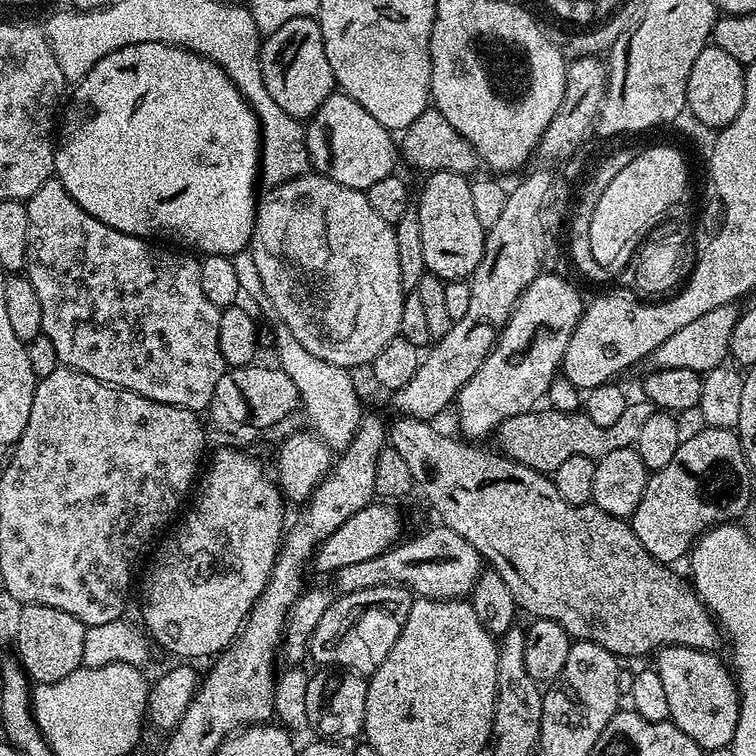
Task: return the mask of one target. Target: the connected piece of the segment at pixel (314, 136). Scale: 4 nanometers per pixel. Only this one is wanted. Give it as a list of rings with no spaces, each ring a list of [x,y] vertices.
[[[336,90],[307,121],[308,159],[311,167],[321,176],[329,176],[342,186],[367,190],[382,178],[397,171],[398,144],[393,133],[371,114],[366,114],[354,98]]]

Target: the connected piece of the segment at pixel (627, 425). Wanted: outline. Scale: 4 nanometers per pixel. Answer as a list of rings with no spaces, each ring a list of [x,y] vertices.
[[[643,398],[633,399],[626,406],[622,418],[610,426],[597,426],[590,422],[583,411],[559,412],[547,406],[537,407],[531,412],[514,414],[514,418],[506,418],[498,425],[494,433],[494,440],[500,443],[499,451],[510,460],[532,468],[535,472],[551,474],[566,462],[566,458],[581,456],[591,460],[600,460],[613,450],[622,450],[635,445],[642,426],[654,411],[653,404]]]

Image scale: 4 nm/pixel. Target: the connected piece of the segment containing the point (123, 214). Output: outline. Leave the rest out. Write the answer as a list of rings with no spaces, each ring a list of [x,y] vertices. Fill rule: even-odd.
[[[140,42],[134,46],[124,46],[122,50],[114,50],[114,54],[106,54],[106,58],[102,58],[102,62],[98,62],[94,66],[94,70],[90,70],[90,74],[86,74],[83,80],[75,85],[76,93],[72,96],[72,105],[68,108],[68,113],[63,113],[62,127],[58,132],[58,143],[56,146],[56,167],[54,169],[55,179],[62,182],[62,186],[70,194],[70,198],[74,198],[74,202],[78,202],[78,206],[82,206],[82,210],[86,210],[86,214],[90,214],[94,218],[98,218],[98,222],[106,222],[106,226],[114,226],[114,230],[122,230],[131,236],[142,236],[145,238],[160,238],[156,236],[165,236],[168,240],[177,240],[180,245],[188,250],[195,250],[204,256],[236,256],[239,252],[245,251],[252,243],[252,237],[256,231],[256,209],[258,207],[258,195],[256,196],[256,180],[258,184],[258,173],[260,171],[260,123],[256,121],[254,110],[246,102],[246,98],[234,86],[231,78],[222,71],[212,60],[207,60],[204,56],[198,55],[197,52],[191,52],[185,48],[175,48],[173,44],[163,44],[162,42]]]

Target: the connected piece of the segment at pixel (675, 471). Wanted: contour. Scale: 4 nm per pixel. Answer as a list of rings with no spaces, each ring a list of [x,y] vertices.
[[[701,427],[701,432],[693,436],[685,435],[681,439],[678,450],[662,470],[652,472],[648,477],[648,485],[642,494],[642,502],[638,502],[638,510],[630,518],[630,523],[638,542],[658,562],[672,566],[689,555],[694,541],[701,534],[718,524],[739,521],[740,515],[752,504],[752,480],[754,474],[746,460],[739,435],[731,427]]]

